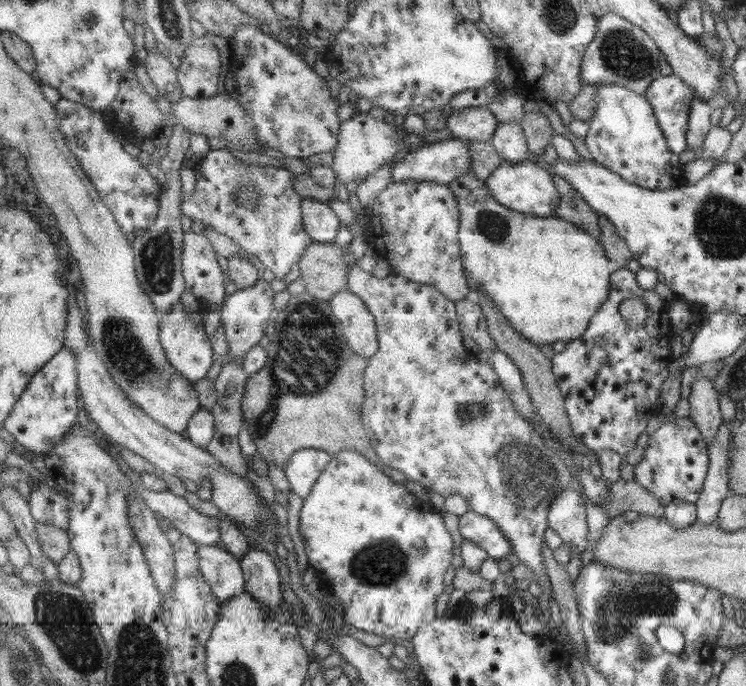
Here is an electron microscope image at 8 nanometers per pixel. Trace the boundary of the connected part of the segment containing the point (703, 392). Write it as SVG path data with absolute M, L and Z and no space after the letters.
M699 377L691 383L688 396L688 417L695 423L705 445L716 435L722 423L718 409L718 394L712 386L712 381L706 377Z

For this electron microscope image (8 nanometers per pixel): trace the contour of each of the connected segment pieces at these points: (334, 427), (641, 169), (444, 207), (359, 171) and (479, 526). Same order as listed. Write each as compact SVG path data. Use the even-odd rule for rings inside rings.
M309 292L291 296L287 306L273 319L270 341L266 347L269 361L257 374L248 377L242 404L245 425L257 444L259 454L267 464L284 469L292 457L304 449L323 450L332 456L345 450L355 450L375 466L383 467L384 463L372 446L362 418L362 405L367 393L364 378L368 360L351 350L330 301L315 298Z
M605 83L594 84L594 87L595 114L587 122L588 129L583 137L591 160L620 176L625 182L641 188L663 190L685 185L683 165L677 159L678 154L669 152L666 147L665 139L644 95Z
M391 179L389 186L364 212L369 217L365 236L395 270L409 280L436 286L450 299L463 300L470 289L460 246L460 206L449 185Z
M359 113L353 119L342 122L340 137L338 140L337 148L334 150L334 163L332 164L333 170L336 172L337 178L343 184L347 182L361 182L364 181L370 174L375 173L381 167L385 166L387 162L394 161L394 158L398 157L398 154L406 148L403 142L403 135L409 131L406 130L405 126L401 126L398 129L396 126L384 121L377 120L373 116L369 116L367 113Z
M471 510L459 518L459 531L464 539L476 542L497 560L512 553L512 546L501 528L492 519Z

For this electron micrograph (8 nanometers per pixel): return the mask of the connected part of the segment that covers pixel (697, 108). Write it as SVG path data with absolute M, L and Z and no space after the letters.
M695 98L689 104L685 131L686 148L695 150L699 156L706 132L710 129L709 116L714 109Z

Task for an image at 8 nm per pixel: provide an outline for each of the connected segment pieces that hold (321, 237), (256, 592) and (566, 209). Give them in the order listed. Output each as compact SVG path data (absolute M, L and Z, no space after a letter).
M312 198L303 199L302 210L305 230L312 235L314 241L335 242L343 224L330 203Z
M251 547L240 561L247 581L247 593L268 608L270 617L276 617L285 602L281 594L282 578L275 560L267 552Z
M553 174L552 180L560 193L559 208L553 216L565 219L578 226L585 234L599 241L599 216L582 198L581 195L564 179Z

